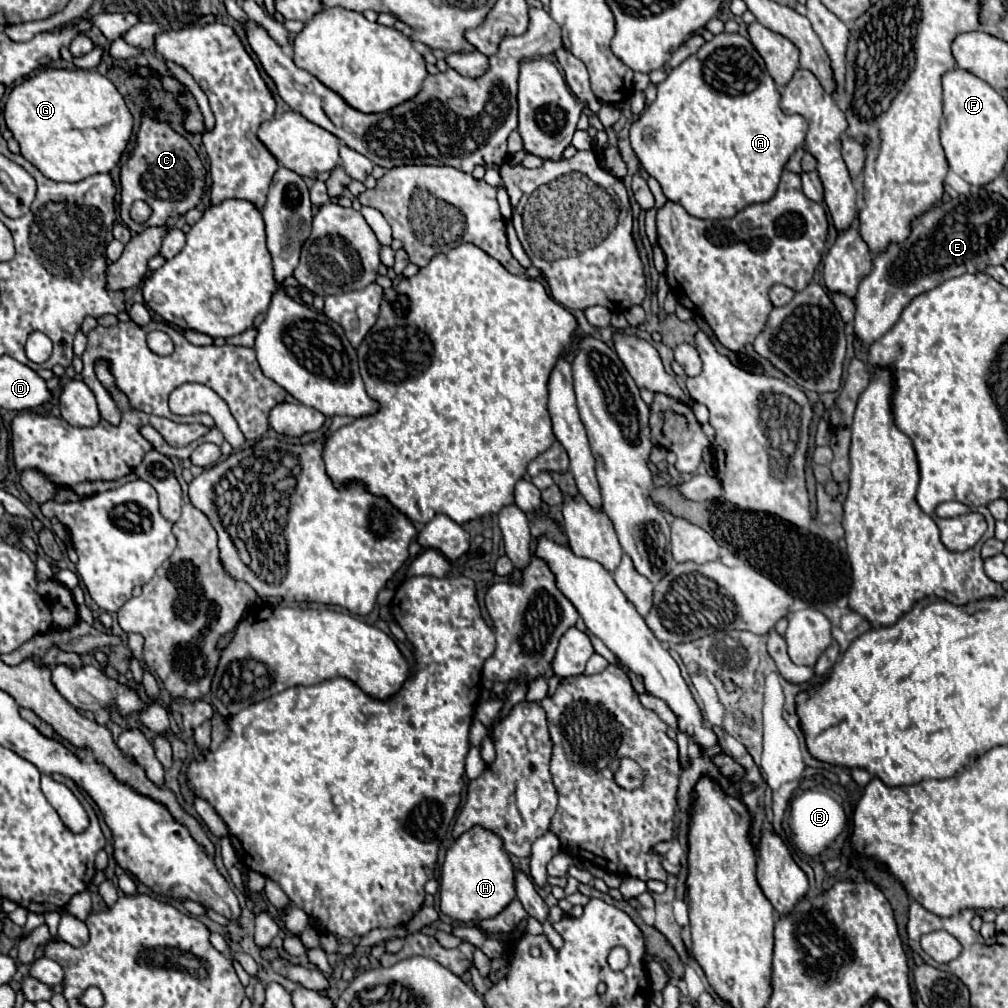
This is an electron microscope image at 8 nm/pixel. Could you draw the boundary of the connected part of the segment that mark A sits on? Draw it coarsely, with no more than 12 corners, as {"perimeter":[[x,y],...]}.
{"perimeter":[[747,37],[657,87],[631,145],[667,199],[729,219],[775,195],[807,121]]}

